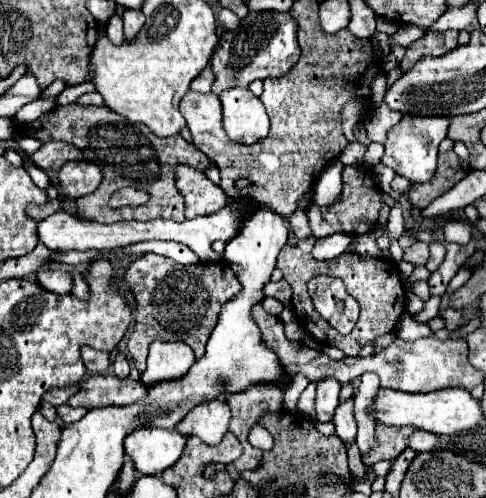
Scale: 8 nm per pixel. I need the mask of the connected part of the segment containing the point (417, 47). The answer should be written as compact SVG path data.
M442 31L442 33L426 33L422 39L412 43L402 57L402 73L410 71L416 61L422 57L438 57L450 53L458 47L458 31Z

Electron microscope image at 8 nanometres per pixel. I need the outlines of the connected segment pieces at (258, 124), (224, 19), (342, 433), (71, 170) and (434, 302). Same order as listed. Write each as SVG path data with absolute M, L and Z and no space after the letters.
M244 87L226 89L220 93L224 107L224 129L232 141L252 145L268 135L268 115L264 103Z
M220 9L216 21L218 21L218 25L222 25L224 29L230 29L230 31L240 25L240 19L238 19L236 13L232 13L230 9Z
M354 397L344 401L334 415L334 425L336 425L336 435L344 443L352 443L356 439L356 421L354 421Z
M70 161L58 171L60 191L70 197L78 199L84 195L94 193L102 183L102 171L96 163L90 161Z
M431 296L430 299L424 303L423 310L417 315L411 315L418 322L426 323L438 315L441 298L438 296Z

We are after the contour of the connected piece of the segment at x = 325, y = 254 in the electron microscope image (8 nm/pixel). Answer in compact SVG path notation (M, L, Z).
M330 235L330 237L314 243L312 255L314 255L318 261L330 261L330 259L346 253L350 241L352 241L350 235Z

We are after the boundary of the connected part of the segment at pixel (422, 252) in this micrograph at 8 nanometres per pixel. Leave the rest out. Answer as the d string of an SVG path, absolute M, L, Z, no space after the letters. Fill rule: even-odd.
M418 241L418 243L414 243L412 247L404 249L404 261L412 263L414 267L424 265L424 263L428 261L428 255L430 255L428 245L426 245L426 243L422 243L422 241Z

